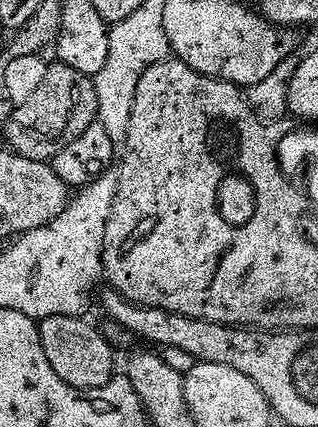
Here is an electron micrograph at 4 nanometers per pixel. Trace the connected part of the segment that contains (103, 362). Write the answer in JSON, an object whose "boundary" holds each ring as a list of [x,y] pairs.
{"boundary":[[[53,315],[37,320],[37,325],[44,357],[48,357],[48,365],[56,369],[56,377],[60,377],[60,381],[78,387],[82,393],[86,393],[91,389],[101,389],[115,374],[111,340],[103,332],[102,336],[86,317]]]}

